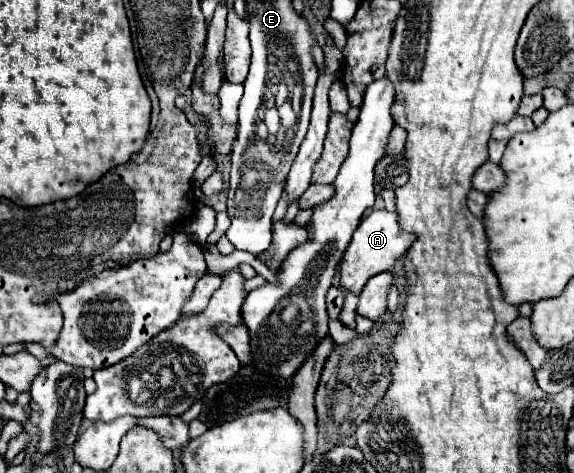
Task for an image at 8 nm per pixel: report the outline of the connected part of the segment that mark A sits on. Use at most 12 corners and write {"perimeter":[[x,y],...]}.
{"perimeter":[[373,210],[339,264],[357,296],[415,242],[397,212]]}

